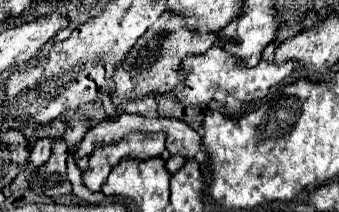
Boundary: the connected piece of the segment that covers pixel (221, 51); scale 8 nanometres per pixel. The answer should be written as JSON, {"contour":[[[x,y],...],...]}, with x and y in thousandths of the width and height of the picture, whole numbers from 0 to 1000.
{"contour":[[[634,208],[599,255],[552,264],[540,311],[558,330],[546,396],[540,396],[534,434],[522,443],[522,462],[540,500],[587,500],[587,491],[611,491],[622,472],[646,472],[646,481],[670,481],[670,509],[681,519],[681,538],[705,538],[723,491],[764,481],[770,462],[782,462],[794,443],[799,406],[811,406],[835,368],[847,368],[870,321],[870,283],[864,292],[847,283],[835,302],[770,283],[758,311],[735,321],[699,264],[670,245],[658,217]]]}

